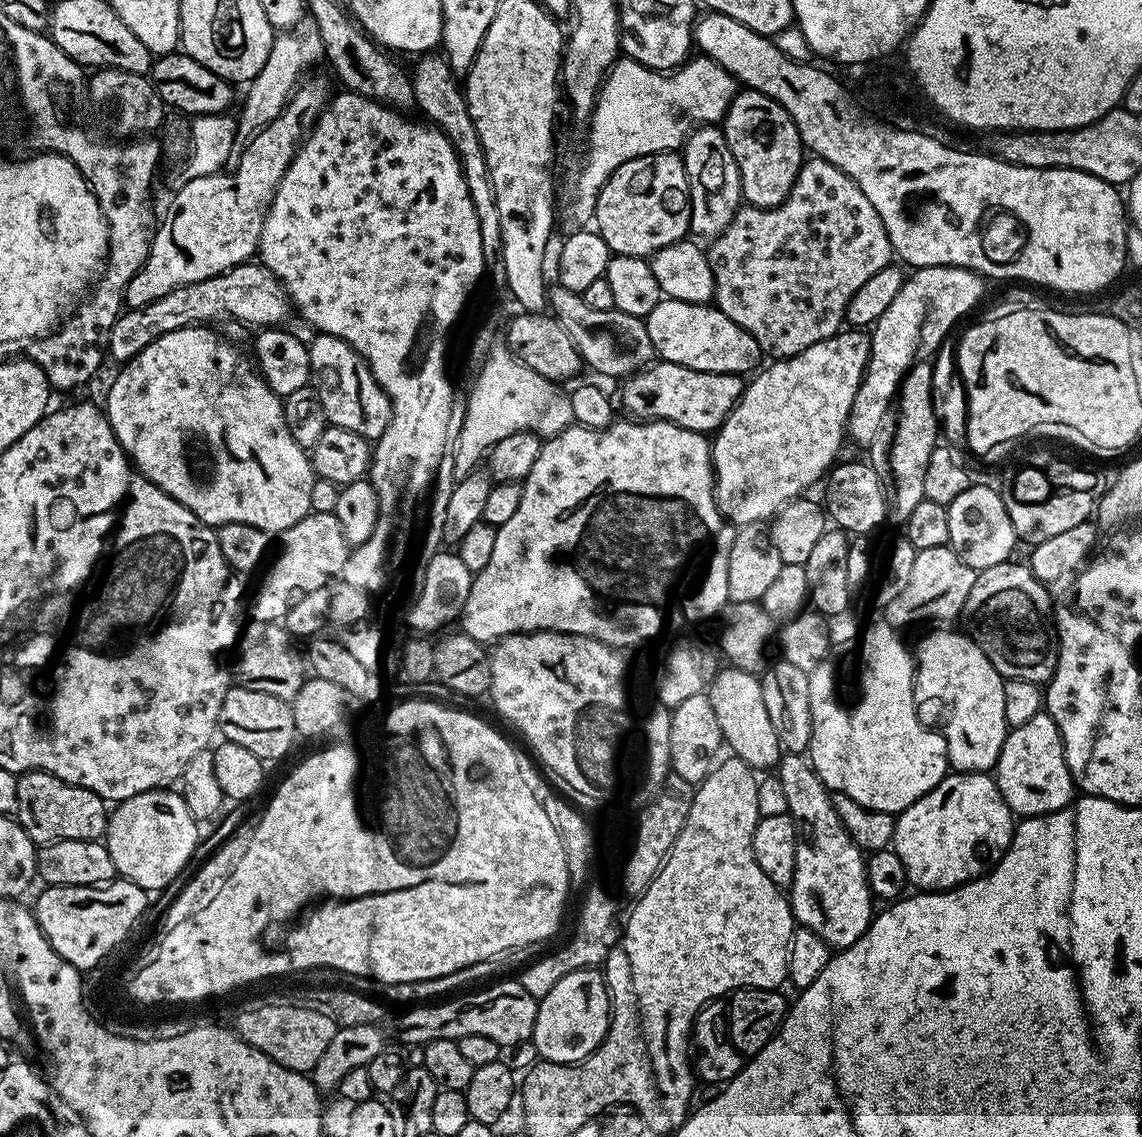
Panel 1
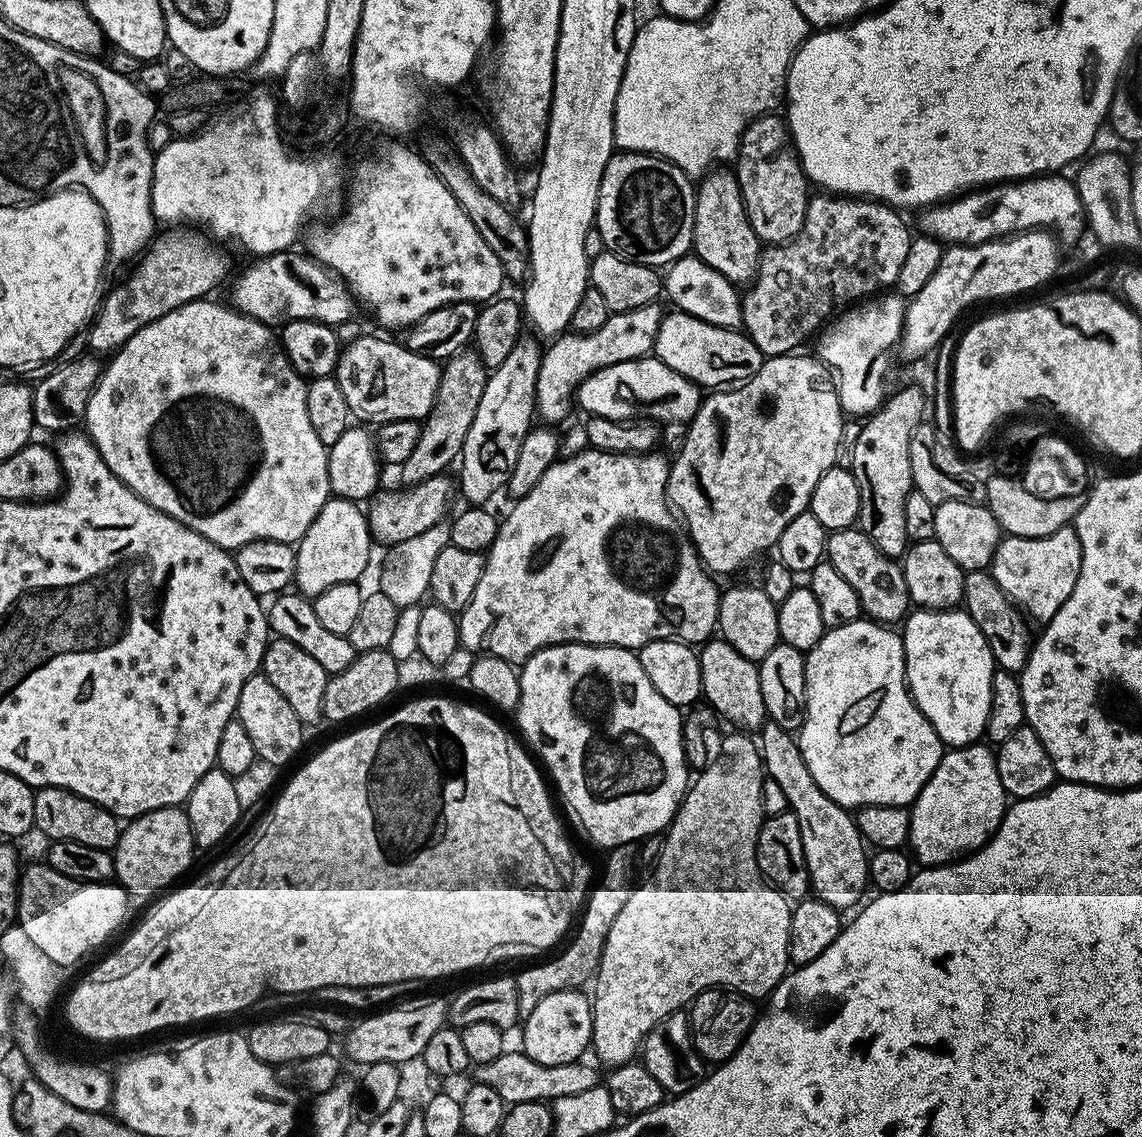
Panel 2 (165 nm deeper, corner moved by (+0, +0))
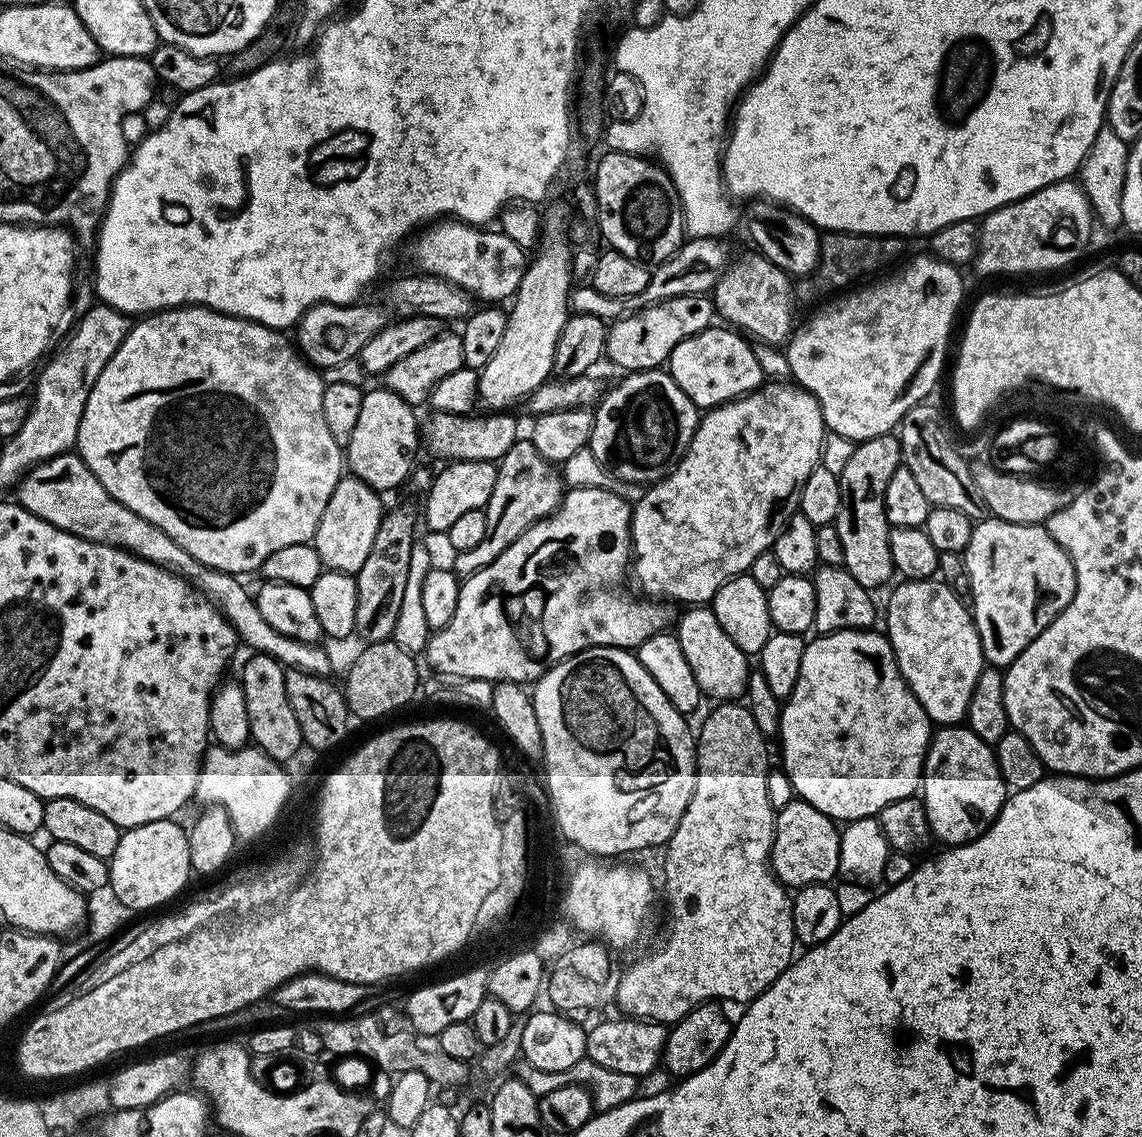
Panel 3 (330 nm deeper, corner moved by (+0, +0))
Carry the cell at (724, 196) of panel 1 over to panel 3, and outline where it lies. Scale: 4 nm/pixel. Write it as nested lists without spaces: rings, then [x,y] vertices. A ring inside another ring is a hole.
[[[759,254],[748,256],[735,264],[736,261],[720,277],[714,289],[714,303],[719,319],[753,341],[773,346],[783,345],[794,331],[794,323],[792,324],[793,277]]]

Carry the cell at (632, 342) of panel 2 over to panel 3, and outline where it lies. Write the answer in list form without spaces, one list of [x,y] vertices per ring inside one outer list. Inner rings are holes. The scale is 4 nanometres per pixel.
[[[686,294],[682,298],[666,298],[666,302],[661,304],[649,304],[647,308],[639,308],[637,312],[608,324],[607,359],[612,359],[618,367],[624,368],[625,373],[660,368],[667,365],[678,342],[713,327],[717,316],[713,297],[708,294]]]

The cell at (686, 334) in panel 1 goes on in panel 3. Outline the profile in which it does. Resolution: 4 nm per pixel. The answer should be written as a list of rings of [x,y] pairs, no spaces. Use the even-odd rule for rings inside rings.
[[[713,326],[678,342],[678,346],[674,346],[666,365],[666,371],[674,378],[674,382],[678,382],[681,390],[701,410],[717,408],[720,404],[728,403],[729,400],[737,400],[740,396],[745,396],[747,392],[759,388],[766,380],[762,366],[758,366],[755,347],[739,331],[728,326],[720,327],[724,328]]]

